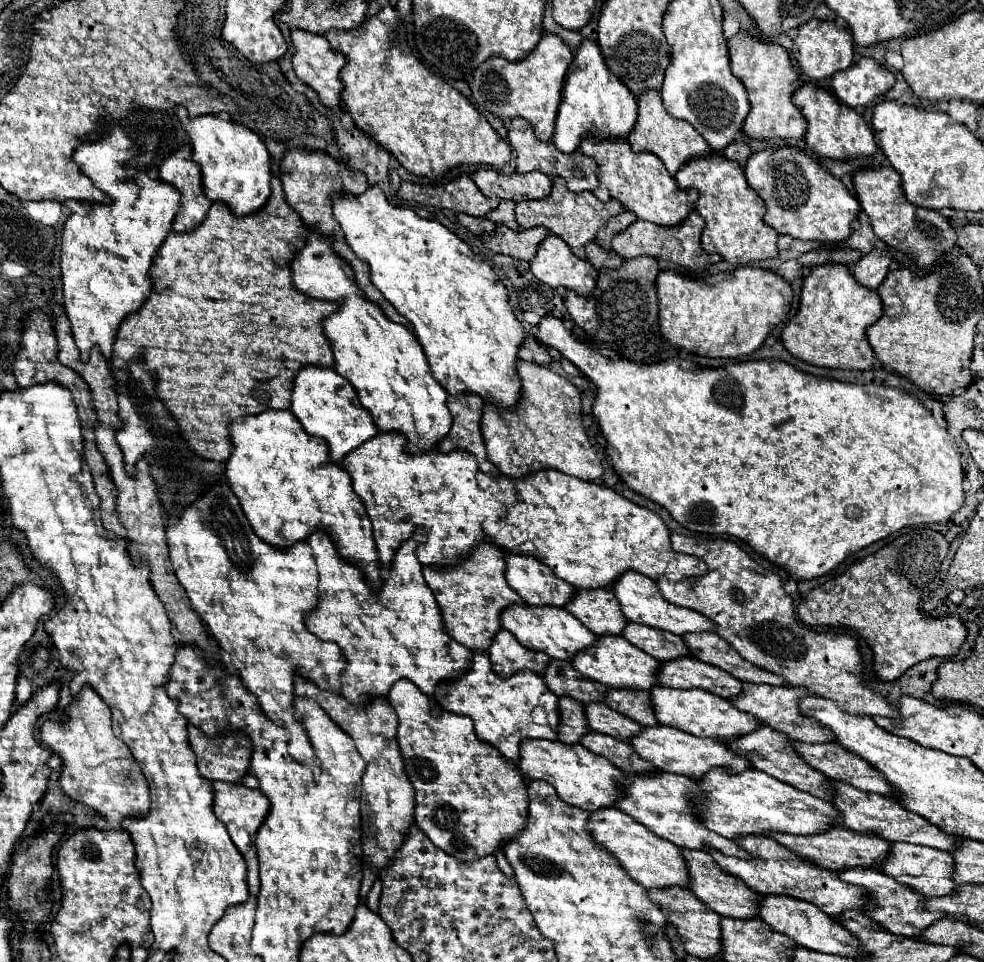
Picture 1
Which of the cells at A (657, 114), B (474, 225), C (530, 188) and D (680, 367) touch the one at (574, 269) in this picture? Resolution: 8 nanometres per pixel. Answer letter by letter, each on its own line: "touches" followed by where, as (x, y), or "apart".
A: apart
B: apart
C: apart
D: apart

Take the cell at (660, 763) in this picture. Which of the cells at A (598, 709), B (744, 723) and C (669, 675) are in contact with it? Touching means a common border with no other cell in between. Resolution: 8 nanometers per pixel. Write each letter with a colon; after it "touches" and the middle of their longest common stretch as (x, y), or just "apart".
A: touches (635, 734)
B: touches (689, 732)
C: apart

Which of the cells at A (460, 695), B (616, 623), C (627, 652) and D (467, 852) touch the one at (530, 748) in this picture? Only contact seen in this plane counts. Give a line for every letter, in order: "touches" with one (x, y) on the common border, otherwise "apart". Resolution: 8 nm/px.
A: touches (532, 738)
B: apart
C: apart
D: touches (520, 772)

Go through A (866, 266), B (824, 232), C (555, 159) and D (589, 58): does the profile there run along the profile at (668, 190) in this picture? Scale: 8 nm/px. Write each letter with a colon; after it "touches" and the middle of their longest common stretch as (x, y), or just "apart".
A: apart
B: apart
C: touches (596, 164)
D: touches (600, 140)

